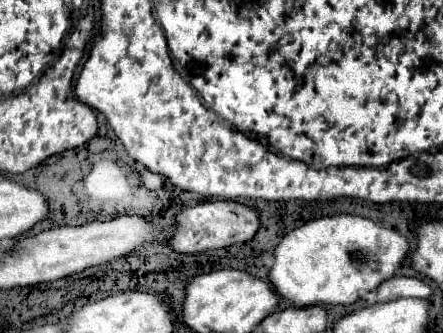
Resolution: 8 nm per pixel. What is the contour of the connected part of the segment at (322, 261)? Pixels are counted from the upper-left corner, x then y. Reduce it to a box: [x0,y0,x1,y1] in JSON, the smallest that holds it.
[269,213,409,307]

